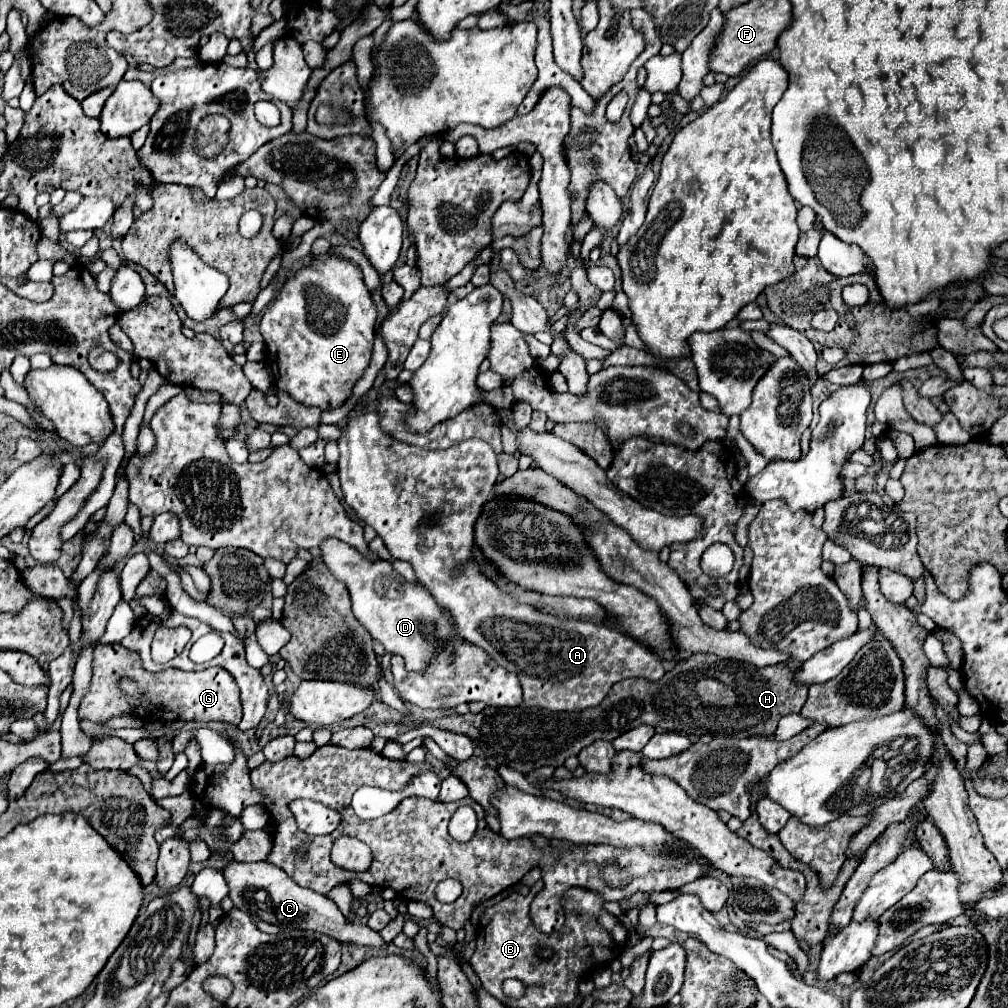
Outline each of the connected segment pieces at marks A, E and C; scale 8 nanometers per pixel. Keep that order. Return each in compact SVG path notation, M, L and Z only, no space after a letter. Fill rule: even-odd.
M360 409L350 413L350 421L338 439L338 449L338 475L346 505L350 505L358 519L368 523L378 533L392 559L408 561L414 567L416 577L432 593L436 603L440 603L440 607L454 617L462 639L482 647L498 665L506 667L508 671L520 673L526 707L540 707L548 711L582 711L600 705L610 687L620 679L644 677L658 681L664 675L660 655L616 627L592 621L566 621L560 617L556 619L556 615L546 611L540 613L534 607L518 603L502 593L474 567L468 567L468 571L462 575L452 575L454 565L468 563L472 559L476 519L480 517L480 507L490 499L492 485L498 477L496 453L492 447L488 447L488 443L482 439L468 439L444 451L412 447L384 435L380 429L380 415L376 411Z
M324 237L314 241L312 255L312 265L298 271L280 289L274 305L264 313L260 321L260 331L268 349L266 365L276 387L288 391L298 403L306 407L320 407L322 411L328 411L342 407L352 397L356 381L370 365L378 309L368 287L364 285L362 271L348 259L330 255L330 243Z
M230 861L222 873L224 873L224 879L230 887L228 897L232 899L232 903L240 911L248 911L248 915L252 915L256 927L264 933L286 933L292 929L300 929L300 931L324 933L328 937L334 937L340 943L356 943L356 945L366 945L366 947L386 947L380 933L372 931L370 927L366 927L362 923L348 921L340 913L336 903L330 901L330 897L300 887L298 883L294 883L286 875L286 871L280 871L280 867L276 867L268 861L256 861L256 863ZM258 891L266 891L268 899L262 903L256 901L254 895Z

